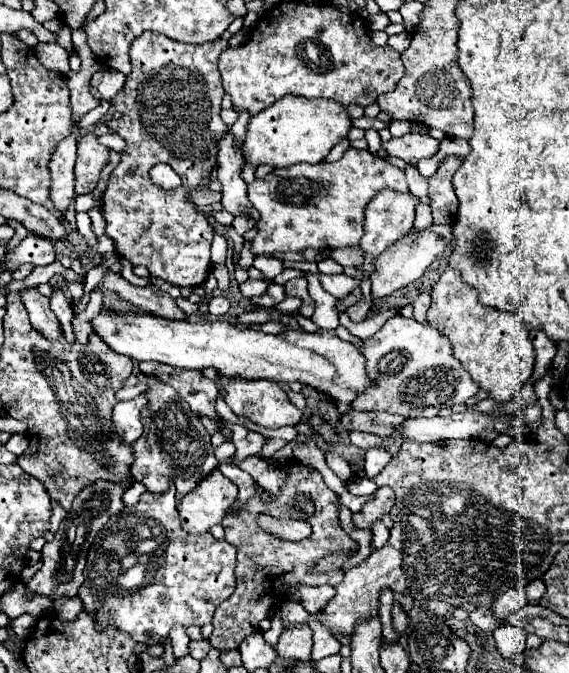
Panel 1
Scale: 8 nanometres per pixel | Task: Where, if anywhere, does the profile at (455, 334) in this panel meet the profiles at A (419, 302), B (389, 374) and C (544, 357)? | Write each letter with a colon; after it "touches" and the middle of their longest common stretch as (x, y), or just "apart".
A: touches (429, 307)
B: touches (454, 355)
C: touches (534, 353)

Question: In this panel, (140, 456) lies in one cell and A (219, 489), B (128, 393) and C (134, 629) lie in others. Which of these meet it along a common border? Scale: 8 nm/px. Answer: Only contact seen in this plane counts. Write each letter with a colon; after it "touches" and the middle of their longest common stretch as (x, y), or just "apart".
A: touches (196, 485)
B: touches (146, 384)
C: touches (165, 492)

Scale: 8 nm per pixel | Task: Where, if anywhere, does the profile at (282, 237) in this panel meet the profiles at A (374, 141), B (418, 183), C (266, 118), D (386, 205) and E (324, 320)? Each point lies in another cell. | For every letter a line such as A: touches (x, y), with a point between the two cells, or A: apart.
A: touches (375, 155)
B: touches (406, 180)
C: touches (298, 163)
D: touches (370, 201)
E: apart

